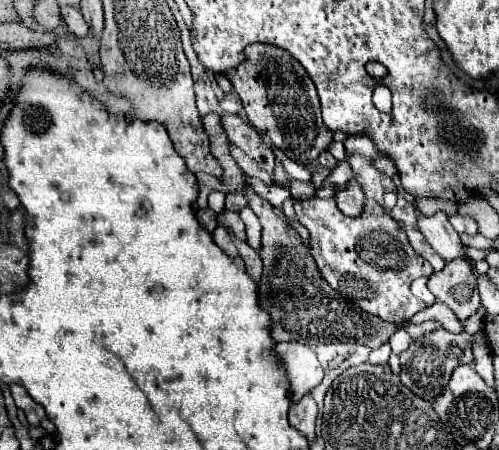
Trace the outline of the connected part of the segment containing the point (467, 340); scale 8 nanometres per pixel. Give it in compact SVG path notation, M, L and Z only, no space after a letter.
M437 329L429 333L425 341L421 341L421 337L413 339L409 349L399 355L401 357L401 383L407 385L419 397L433 401L433 397L437 397L437 393L441 393L441 389L447 385L451 371L459 363L469 363L469 359L473 359L471 347L473 347L473 335L467 335L467 333L455 335L445 329Z

